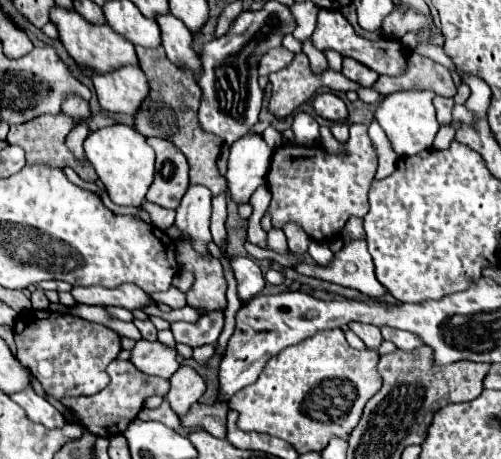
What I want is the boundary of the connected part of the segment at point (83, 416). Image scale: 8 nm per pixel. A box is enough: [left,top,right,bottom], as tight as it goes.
[62,359,170,438]

